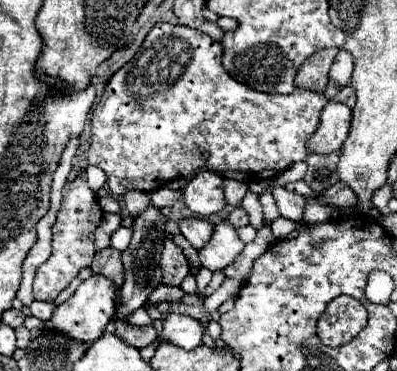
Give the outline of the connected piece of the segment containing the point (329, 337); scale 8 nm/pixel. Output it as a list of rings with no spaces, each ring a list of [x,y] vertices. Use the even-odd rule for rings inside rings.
[[[353,297],[333,299],[317,323],[317,335],[325,345],[337,347],[349,343],[367,323],[367,309]]]

